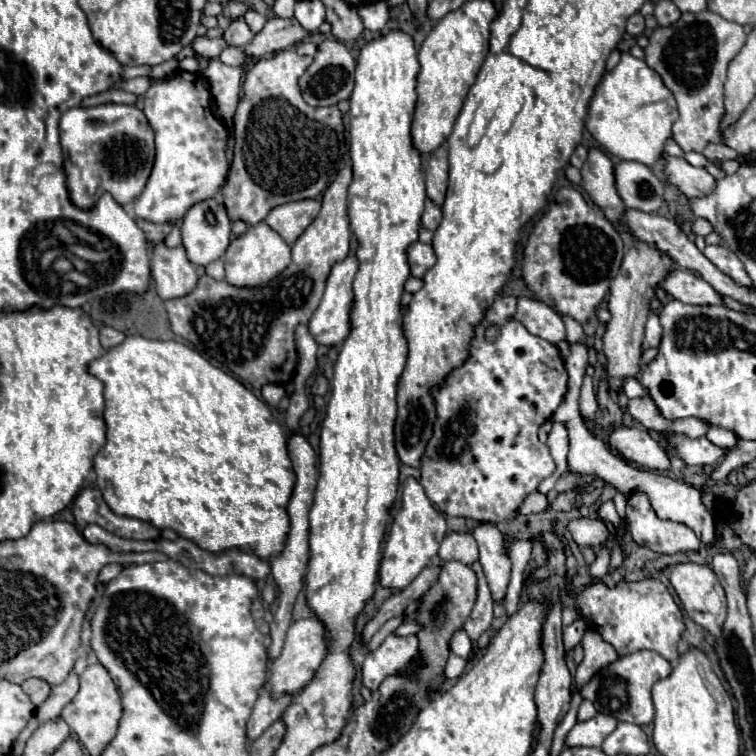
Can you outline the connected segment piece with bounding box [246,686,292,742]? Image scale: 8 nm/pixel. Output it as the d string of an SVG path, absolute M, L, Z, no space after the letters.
M268 686L260 688L258 692L258 700L252 708L252 714L250 714L250 720L246 724L246 736L248 740L256 740L270 724L274 724L280 714L284 712L284 708L290 704L292 696L284 696L280 700L272 700L270 694L268 694Z

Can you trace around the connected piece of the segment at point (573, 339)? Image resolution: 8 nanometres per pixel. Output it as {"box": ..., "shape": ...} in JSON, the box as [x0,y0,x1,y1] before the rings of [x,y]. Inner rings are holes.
{"box":[562,318,586,344],"shape":[[[562,318],[566,324],[566,332],[568,332],[568,342],[576,344],[576,342],[586,342],[586,334],[582,330],[582,326],[578,322],[572,322],[572,318]]]}

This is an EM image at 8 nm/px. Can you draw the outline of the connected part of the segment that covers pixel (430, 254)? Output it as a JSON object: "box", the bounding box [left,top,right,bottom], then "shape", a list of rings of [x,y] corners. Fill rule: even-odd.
{"box":[408,242,436,278],"shape":[[[414,242],[408,246],[408,264],[410,264],[410,274],[416,278],[422,278],[424,272],[436,262],[434,250],[430,244]]]}

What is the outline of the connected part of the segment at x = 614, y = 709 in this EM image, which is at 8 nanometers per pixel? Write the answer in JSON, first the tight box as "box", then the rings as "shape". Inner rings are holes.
{"box":[580,650,672,724],"shape":[[[638,650],[634,654],[620,656],[616,662],[608,664],[602,668],[598,674],[592,676],[592,680],[580,688],[580,696],[590,700],[598,712],[614,716],[616,720],[622,722],[632,722],[632,724],[648,724],[654,718],[654,706],[652,706],[652,696],[650,690],[654,682],[660,678],[666,678],[672,672],[672,666],[668,660],[664,660],[660,654],[652,650]]]}

